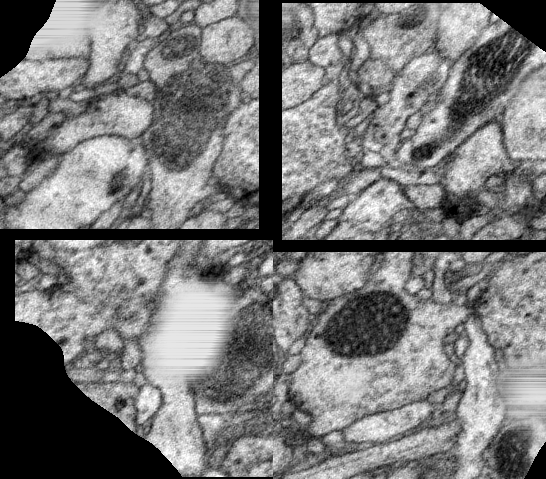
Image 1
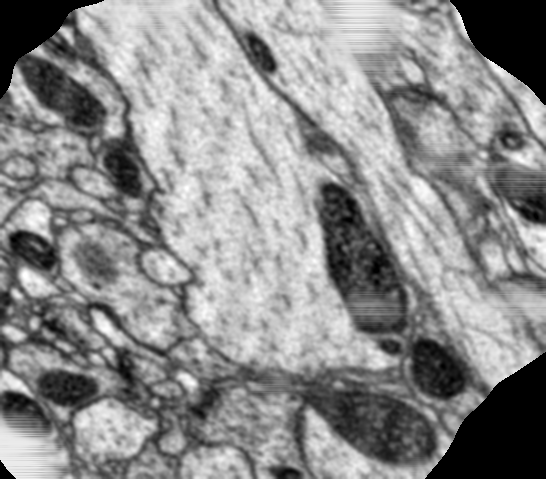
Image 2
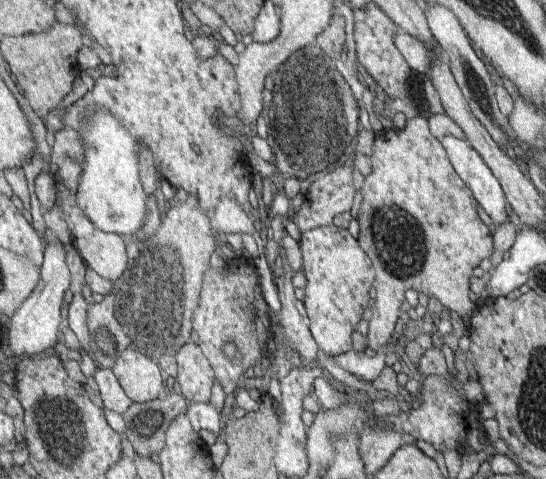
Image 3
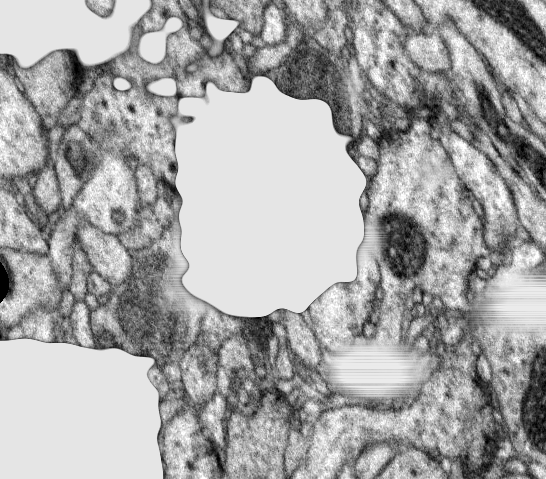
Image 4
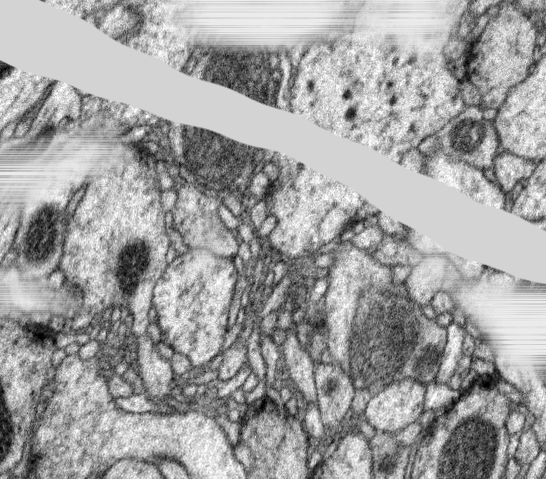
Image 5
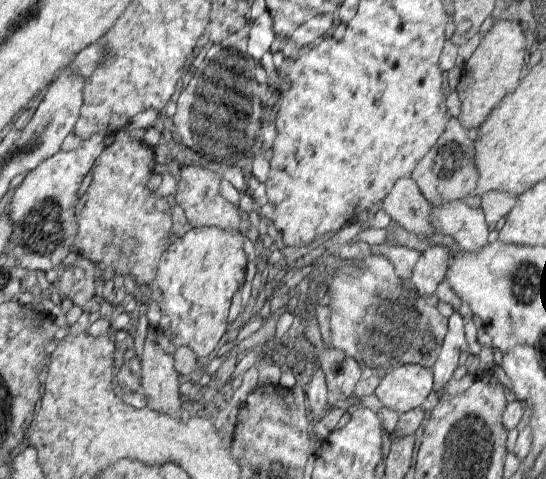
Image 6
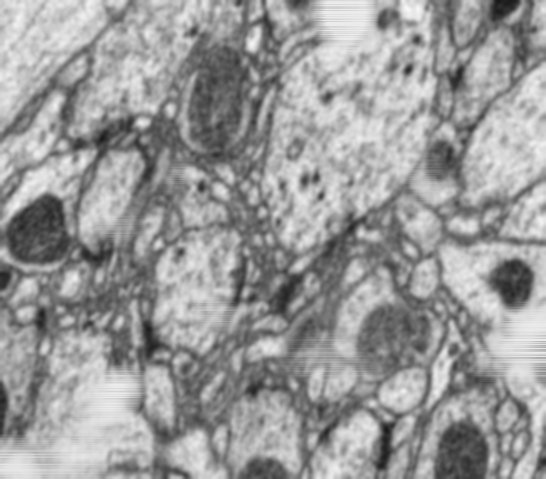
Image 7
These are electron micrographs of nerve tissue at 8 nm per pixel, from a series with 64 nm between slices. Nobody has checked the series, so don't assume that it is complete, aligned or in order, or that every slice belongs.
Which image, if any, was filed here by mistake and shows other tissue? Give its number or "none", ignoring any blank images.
2

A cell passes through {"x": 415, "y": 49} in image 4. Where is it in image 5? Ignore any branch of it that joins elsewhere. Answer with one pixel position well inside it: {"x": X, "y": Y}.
{"x": 116, "y": 20}

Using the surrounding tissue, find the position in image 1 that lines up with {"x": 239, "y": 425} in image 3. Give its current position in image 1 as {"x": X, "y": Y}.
{"x": 365, "y": 73}

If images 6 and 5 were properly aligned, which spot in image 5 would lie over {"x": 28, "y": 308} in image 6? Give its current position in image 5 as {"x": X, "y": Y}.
{"x": 19, "y": 329}

